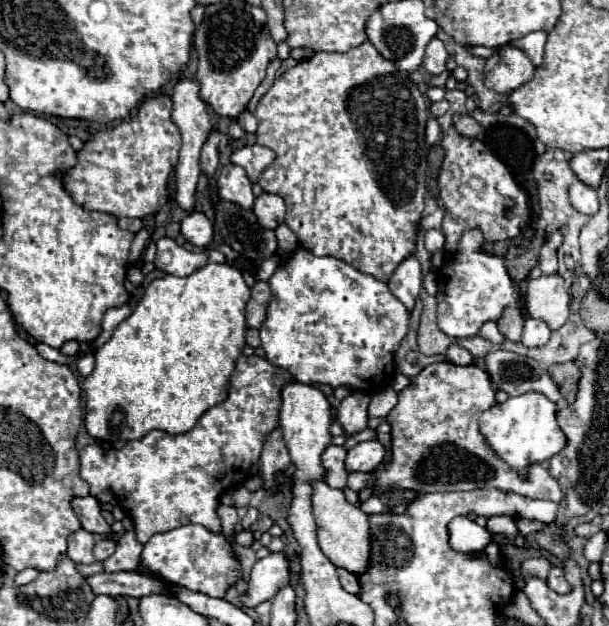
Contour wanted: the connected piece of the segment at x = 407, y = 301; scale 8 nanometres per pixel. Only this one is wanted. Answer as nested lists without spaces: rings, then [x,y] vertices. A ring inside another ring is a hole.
[[[408,256],[392,274],[388,280],[388,286],[392,294],[408,308],[412,310],[414,300],[418,298],[422,290],[422,272],[420,272],[420,262],[416,256]]]

